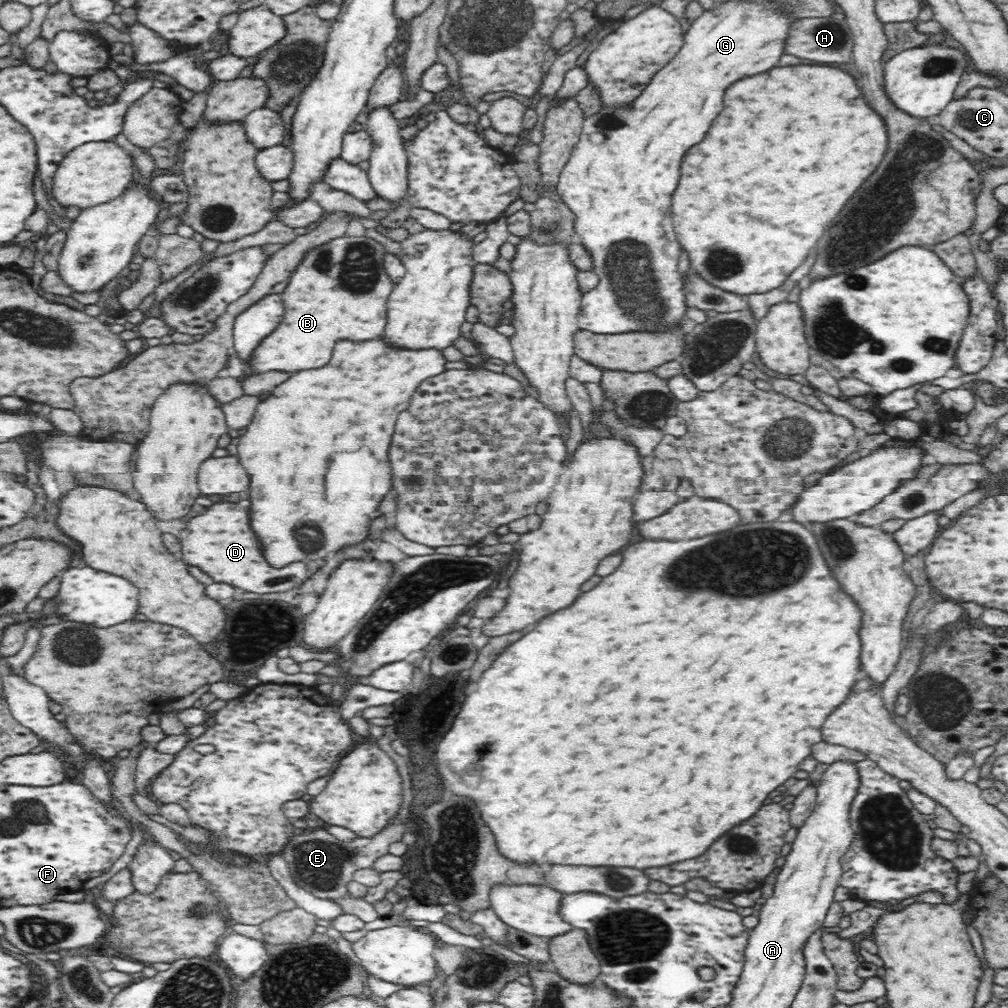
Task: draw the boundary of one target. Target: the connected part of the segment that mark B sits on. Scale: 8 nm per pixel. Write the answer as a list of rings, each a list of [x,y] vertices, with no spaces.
[[[339,236],[318,246],[304,257],[288,278],[288,285],[281,293],[285,308],[284,321],[258,344],[250,366],[256,372],[284,371],[294,373],[306,368],[320,368],[330,360],[334,340],[370,340],[384,334],[387,326],[387,300],[393,282],[384,268],[386,250],[370,236]]]

